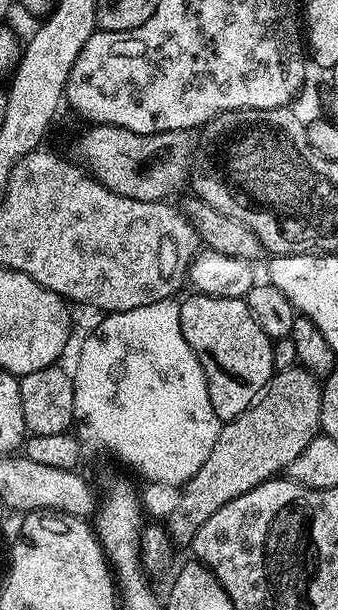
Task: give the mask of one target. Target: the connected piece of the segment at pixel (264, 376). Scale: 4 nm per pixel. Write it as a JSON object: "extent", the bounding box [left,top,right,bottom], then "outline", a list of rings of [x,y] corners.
{"extent":[180,292,273,423],"outline":[[[199,292],[192,296],[180,302],[183,339],[187,339],[203,367],[215,415],[222,423],[234,421],[252,407],[273,379],[273,341],[255,323],[244,297],[212,297]]]}

